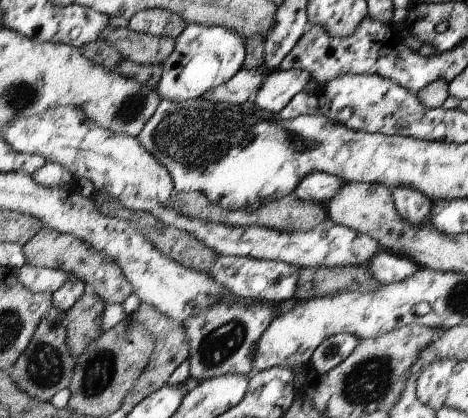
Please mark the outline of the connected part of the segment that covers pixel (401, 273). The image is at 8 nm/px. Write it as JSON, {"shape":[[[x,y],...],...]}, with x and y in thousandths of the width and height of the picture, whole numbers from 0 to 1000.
{"shape":[[[814,598],[784,632],[793,660],[814,682],[829,682],[842,675],[857,675],[887,651],[895,651],[897,639],[891,627],[882,627],[870,612],[823,603]]]}

